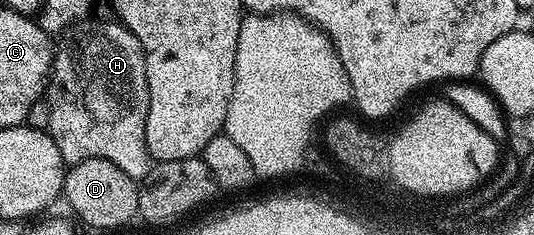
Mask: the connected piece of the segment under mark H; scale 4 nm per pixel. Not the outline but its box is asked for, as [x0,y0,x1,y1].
[45,20,153,180]

